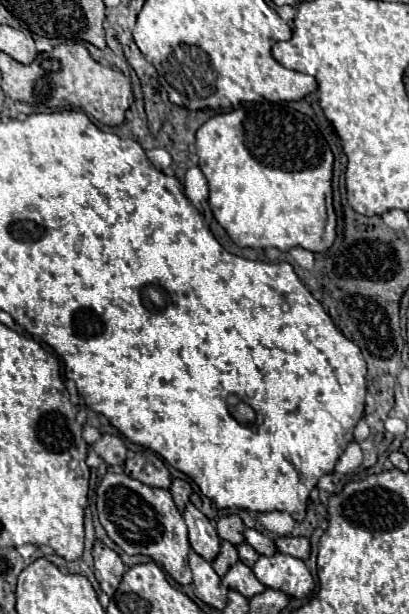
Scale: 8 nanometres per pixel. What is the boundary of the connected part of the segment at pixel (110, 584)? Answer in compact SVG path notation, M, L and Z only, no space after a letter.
M102 541L94 543L94 565L96 565L96 581L100 583L102 591L112 597L120 585L122 573L126 571L124 563L120 563L120 557L106 547Z

